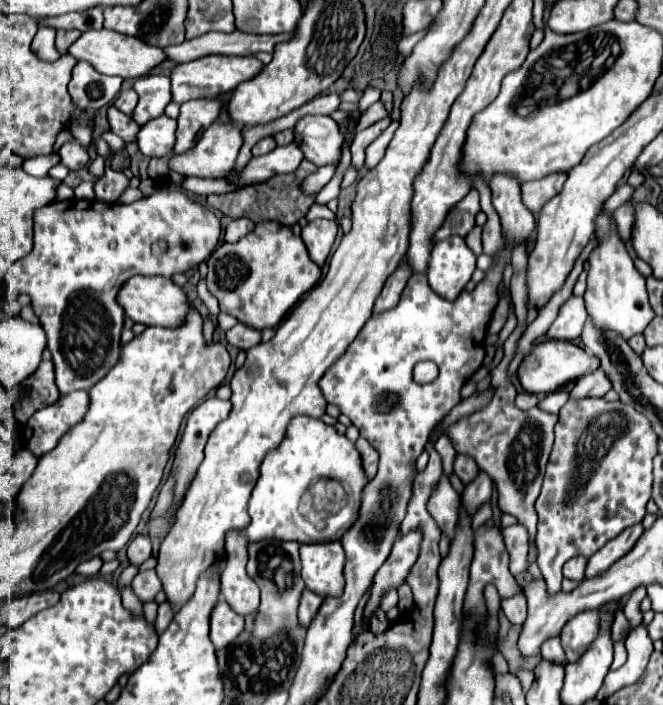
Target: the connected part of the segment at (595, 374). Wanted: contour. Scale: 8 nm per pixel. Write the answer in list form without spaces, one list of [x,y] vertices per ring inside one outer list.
[[[598,367],[590,375],[584,375],[582,379],[578,379],[574,389],[570,391],[570,397],[576,397],[576,399],[580,399],[580,397],[604,397],[610,389],[612,389],[610,377],[604,373],[602,367]]]

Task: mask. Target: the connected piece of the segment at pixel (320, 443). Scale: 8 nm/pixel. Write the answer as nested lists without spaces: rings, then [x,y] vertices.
[[[298,415],[298,419],[290,423],[286,439],[264,459],[260,467],[260,479],[252,491],[248,505],[250,515],[250,525],[246,527],[248,541],[256,543],[274,537],[282,541],[310,543],[310,529],[306,529],[296,509],[302,491],[306,491],[306,487],[310,487],[314,479],[322,477],[346,483],[356,501],[360,501],[362,489],[368,483],[368,477],[362,469],[360,453],[356,451],[352,441],[340,435],[334,427],[324,425],[320,419],[306,419],[304,415]]]

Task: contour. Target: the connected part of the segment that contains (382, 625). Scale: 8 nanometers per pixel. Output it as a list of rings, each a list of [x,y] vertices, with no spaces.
[[[376,610],[372,616],[370,630],[375,634],[384,632],[389,626],[386,614],[382,610]]]

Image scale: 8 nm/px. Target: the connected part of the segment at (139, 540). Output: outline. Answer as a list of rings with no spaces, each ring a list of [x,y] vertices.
[[[136,535],[128,543],[128,559],[132,565],[142,565],[152,555],[152,543],[146,535]]]

